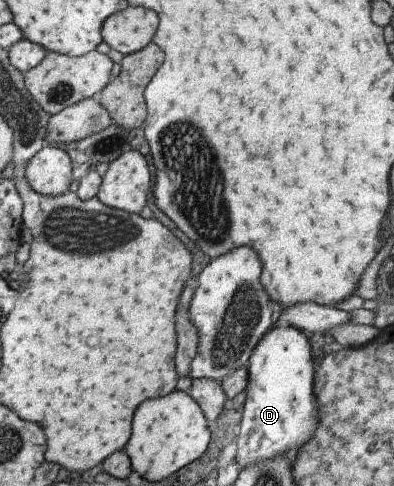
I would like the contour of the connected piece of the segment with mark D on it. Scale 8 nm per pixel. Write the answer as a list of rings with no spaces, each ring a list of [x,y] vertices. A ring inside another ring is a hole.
[[[277,323],[257,340],[248,357],[249,366],[246,367],[248,373],[244,389],[246,396],[234,455],[238,468],[277,456],[287,456],[289,461],[293,461],[301,445],[313,435],[316,419],[320,418],[320,414],[318,413],[318,400],[314,395],[313,362],[311,362],[309,351],[307,335],[289,325]]]

